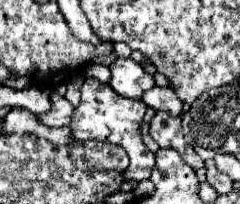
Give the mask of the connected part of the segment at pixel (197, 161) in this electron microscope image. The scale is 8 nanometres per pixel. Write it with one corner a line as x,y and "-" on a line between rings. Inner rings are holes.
162,111
156,113
152,119
152,125
150,125
150,135
160,147
178,151
192,169
198,171
204,167
204,161
194,153
194,149
190,149
190,145
186,143
184,135
182,135
180,117
170,117
168,113
162,113

